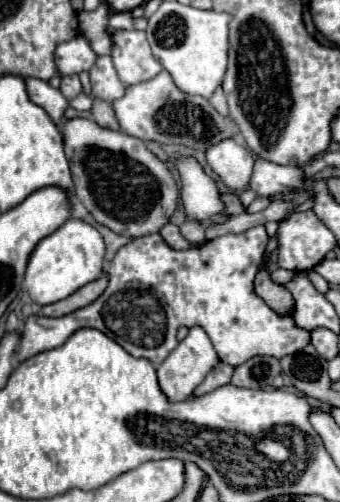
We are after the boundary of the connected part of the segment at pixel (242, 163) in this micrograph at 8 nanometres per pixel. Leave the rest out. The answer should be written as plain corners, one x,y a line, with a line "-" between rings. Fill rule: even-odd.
235,138
221,140
219,144
207,148
207,162
231,190
241,192
249,186
255,158

